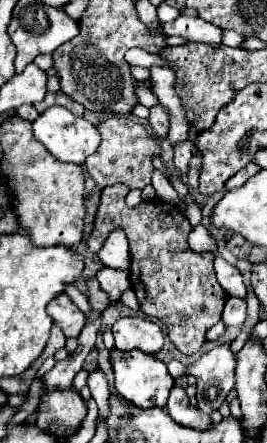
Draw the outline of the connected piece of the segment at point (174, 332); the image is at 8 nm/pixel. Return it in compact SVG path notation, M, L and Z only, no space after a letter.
M126 185L104 187L100 195L100 205L94 219L94 229L88 237L88 249L98 253L106 235L114 227L122 227L130 241L130 285L136 289L140 311L166 321L168 337L182 353L196 353L206 341L204 333L220 321L222 307L228 299L226 291L220 287L214 271L214 253L196 253L188 245L188 233L192 225L180 213L176 205L170 203L140 203L138 207L128 207L124 197L128 195Z

